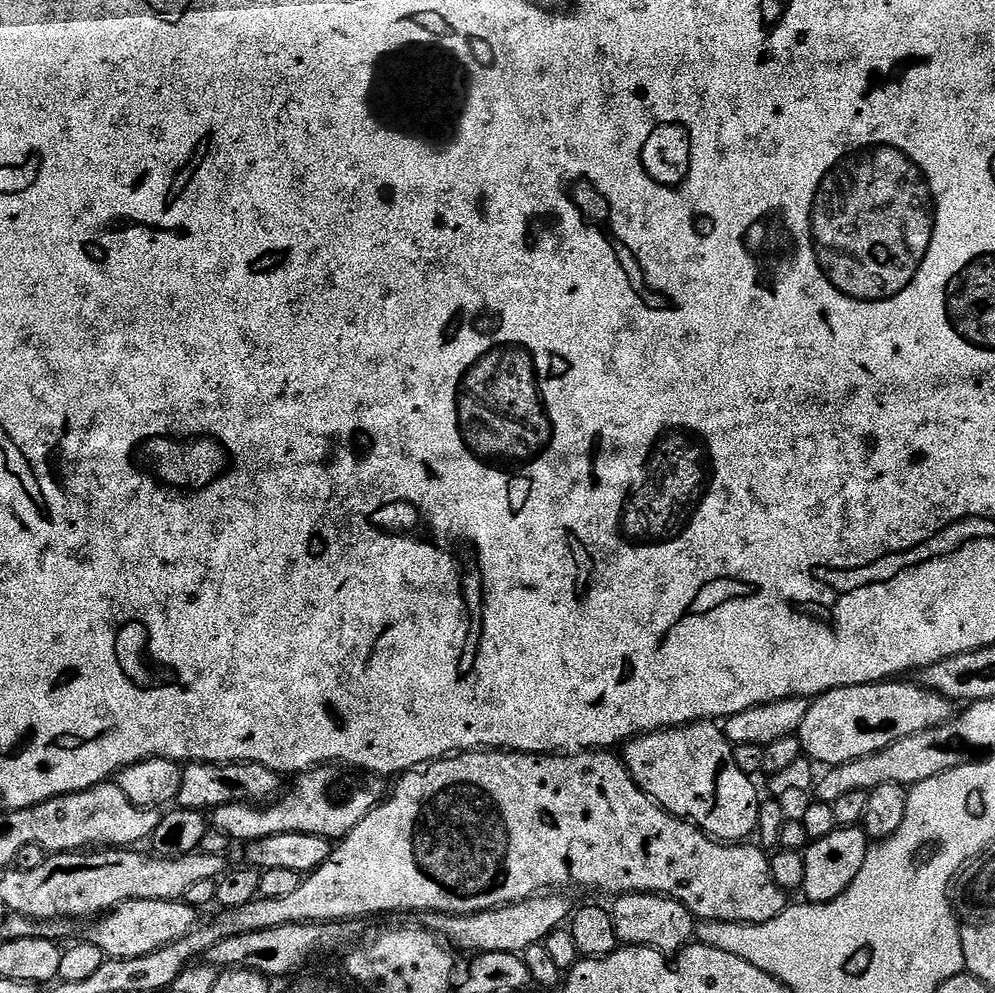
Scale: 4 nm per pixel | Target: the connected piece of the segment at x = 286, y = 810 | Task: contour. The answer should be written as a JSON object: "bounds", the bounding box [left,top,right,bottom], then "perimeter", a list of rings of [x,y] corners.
{"bounds":[210,764,386,842],"perimeter":[[[326,764],[301,772],[295,777],[292,789],[285,791],[267,806],[227,804],[215,809],[210,824],[215,831],[226,834],[233,842],[251,842],[274,834],[318,834],[333,842],[348,835],[370,810],[374,810],[386,796],[385,781],[375,774],[361,774],[352,770],[344,776],[345,769],[336,764]]]}

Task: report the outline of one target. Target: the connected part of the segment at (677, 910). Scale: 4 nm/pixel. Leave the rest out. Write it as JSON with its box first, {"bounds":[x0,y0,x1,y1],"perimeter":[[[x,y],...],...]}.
{"bounds":[610,892,697,954],"perimeter":[[[629,892],[623,896],[615,897],[611,903],[610,911],[614,918],[614,930],[618,934],[621,945],[657,948],[665,954],[675,954],[681,948],[687,948],[689,944],[693,943],[697,921],[694,919],[692,911],[686,906],[682,906],[682,902],[672,900],[668,896],[658,896],[655,892]]]}

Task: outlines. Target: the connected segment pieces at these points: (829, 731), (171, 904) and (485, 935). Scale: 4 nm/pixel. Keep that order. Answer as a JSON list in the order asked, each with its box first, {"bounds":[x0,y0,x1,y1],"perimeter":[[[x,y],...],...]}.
[{"bounds":[798,682,953,765],"perimeter":[[[900,682],[846,686],[815,697],[808,705],[798,733],[801,753],[817,765],[854,762],[886,750],[886,746],[902,738],[910,738],[910,734],[922,734],[922,730],[942,726],[952,719],[953,701],[931,692],[919,682],[896,683]]]},{"bounds":[91,900,197,960],"perimeter":[[[128,900],[119,904],[111,912],[99,917],[92,928],[91,943],[99,946],[109,960],[129,960],[142,958],[146,954],[154,954],[154,950],[162,950],[162,946],[170,946],[182,938],[186,938],[197,927],[197,909],[184,900]]]},{"bounds":[423,894,574,954],"perimeter":[[[541,894],[517,904],[507,904],[494,910],[475,912],[469,916],[447,916],[441,912],[430,912],[423,917],[423,927],[443,938],[457,949],[465,948],[468,954],[482,952],[514,952],[523,954],[530,946],[543,944],[551,932],[573,915],[574,904],[564,894]]]}]

